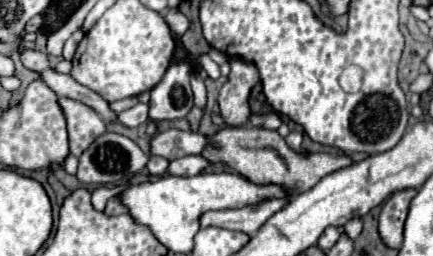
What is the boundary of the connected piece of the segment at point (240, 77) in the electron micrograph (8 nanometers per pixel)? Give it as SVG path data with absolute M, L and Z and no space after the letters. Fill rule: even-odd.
M240 58L230 60L228 82L222 86L218 96L220 114L228 126L240 126L248 120L250 116L248 94L258 80L260 80L258 70L252 64Z

